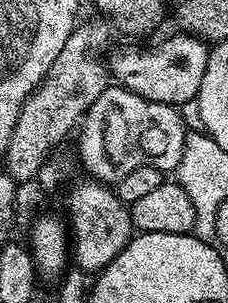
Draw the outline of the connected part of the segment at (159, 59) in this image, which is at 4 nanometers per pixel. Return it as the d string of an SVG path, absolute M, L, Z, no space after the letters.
M180 31L157 49L120 49L107 58L111 80L151 101L182 106L200 94L210 49L201 38Z

